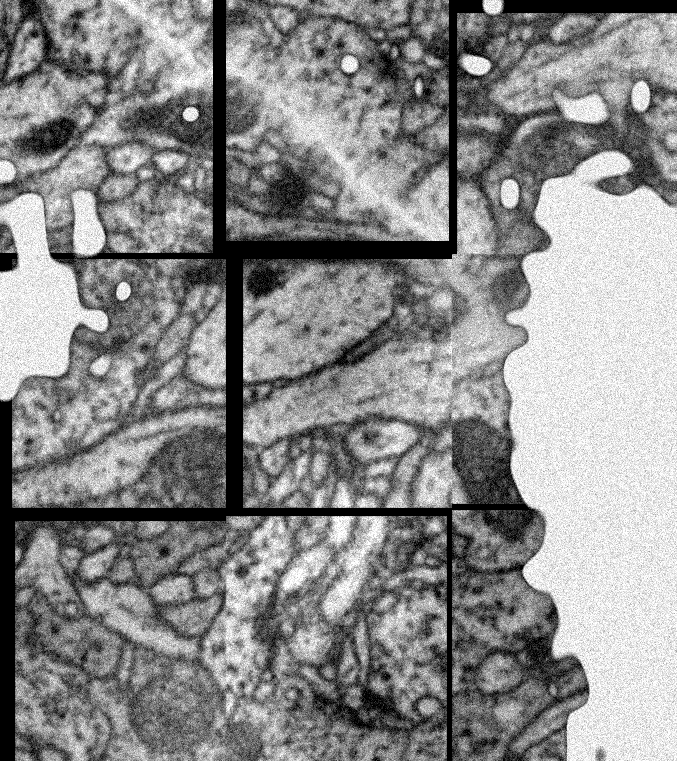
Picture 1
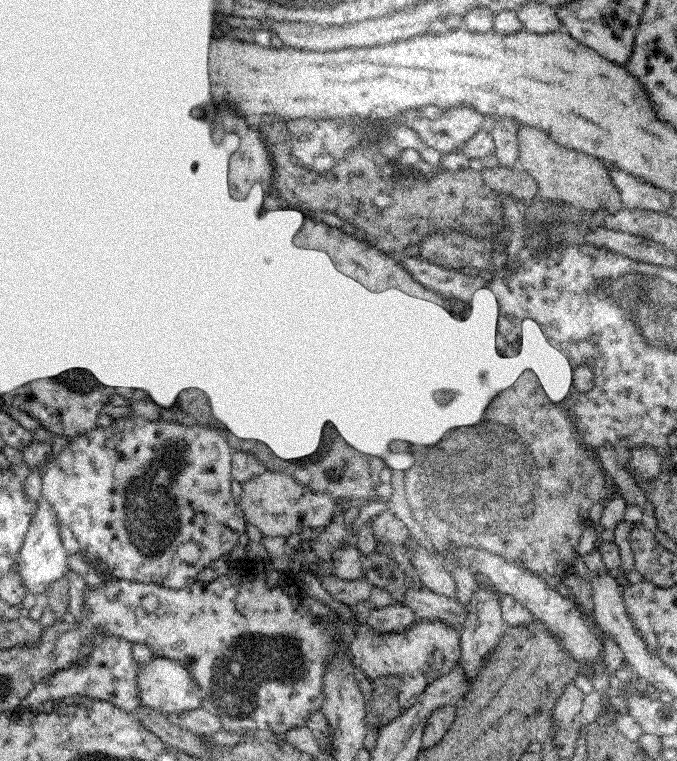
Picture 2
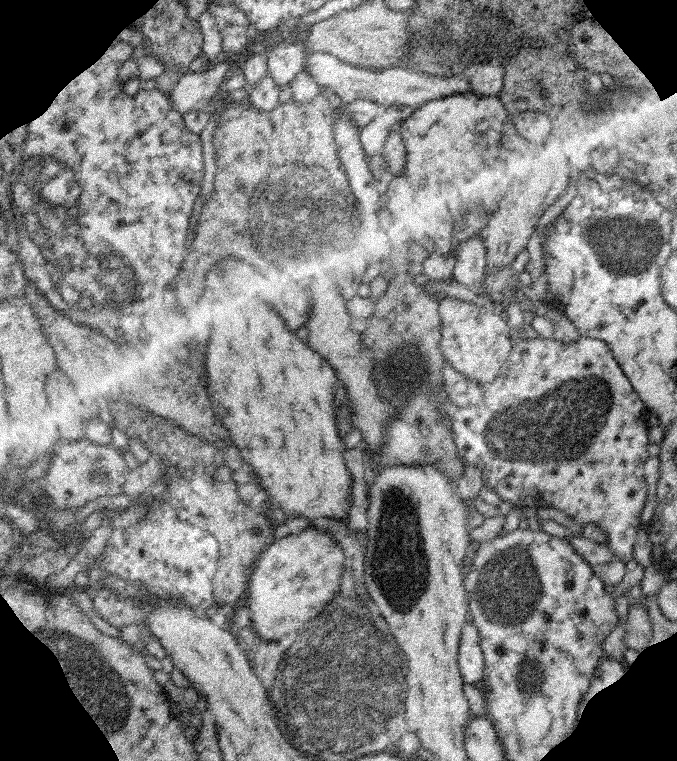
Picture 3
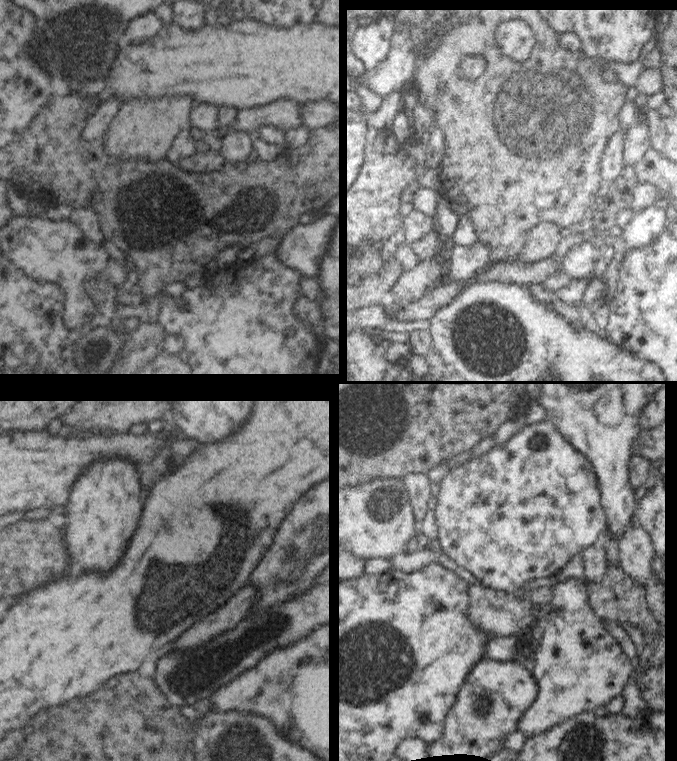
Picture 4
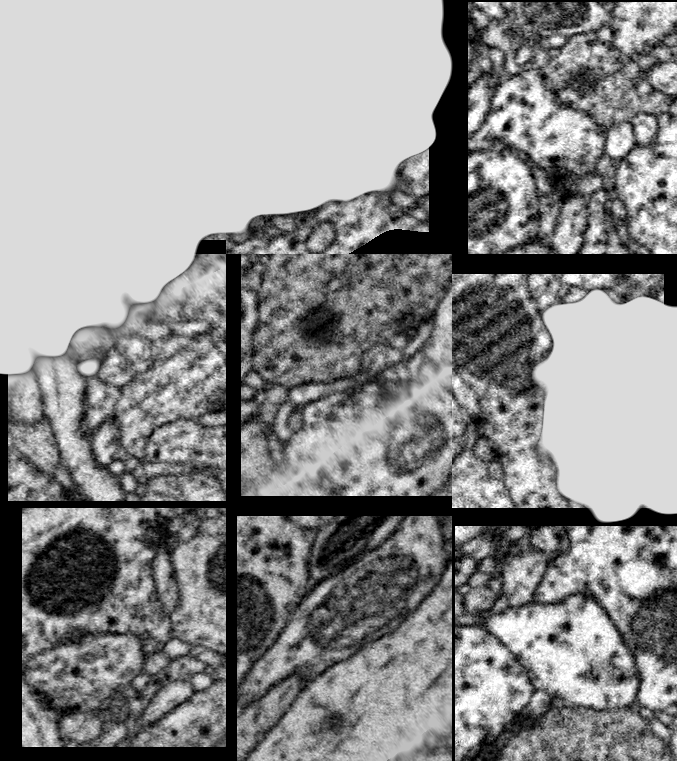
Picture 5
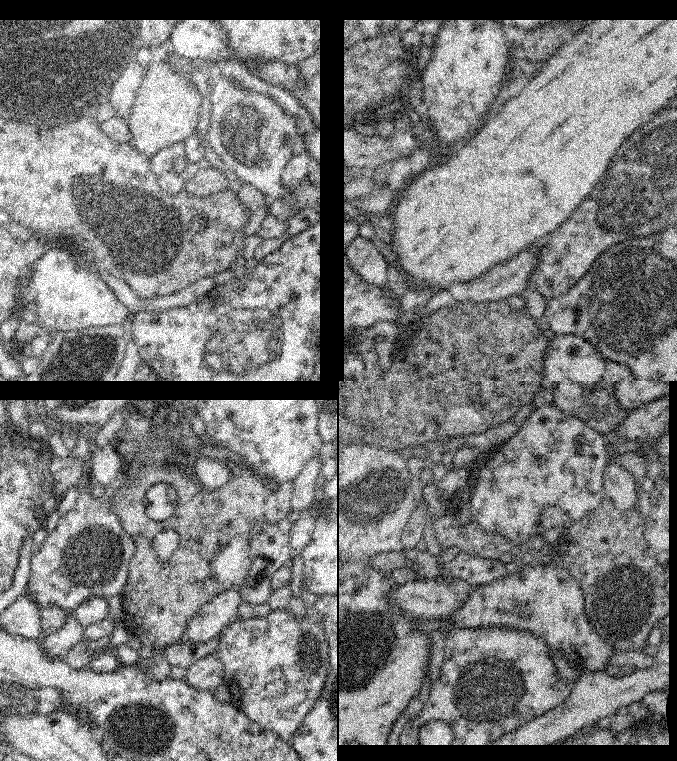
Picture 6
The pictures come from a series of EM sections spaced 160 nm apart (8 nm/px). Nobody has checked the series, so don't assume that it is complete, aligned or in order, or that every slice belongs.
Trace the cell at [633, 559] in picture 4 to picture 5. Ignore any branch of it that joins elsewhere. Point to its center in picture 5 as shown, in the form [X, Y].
[672, 79]

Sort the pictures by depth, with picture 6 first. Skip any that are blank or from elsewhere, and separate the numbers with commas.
6, 5, 4, 2, 3, 1

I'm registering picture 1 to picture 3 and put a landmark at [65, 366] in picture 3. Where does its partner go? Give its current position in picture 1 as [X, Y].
[115, 201]

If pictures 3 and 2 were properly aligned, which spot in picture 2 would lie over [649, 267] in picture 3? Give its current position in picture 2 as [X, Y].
[202, 669]

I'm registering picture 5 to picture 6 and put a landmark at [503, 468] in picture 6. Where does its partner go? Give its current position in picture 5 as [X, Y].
[466, 731]

